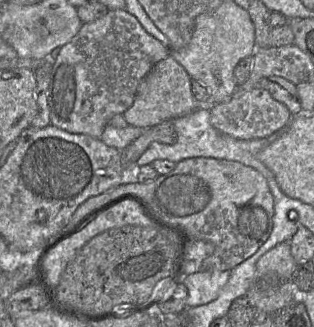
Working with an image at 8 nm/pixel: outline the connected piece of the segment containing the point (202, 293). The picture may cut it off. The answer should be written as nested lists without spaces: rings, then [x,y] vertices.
[[[200,270],[183,276],[183,283],[188,295],[186,308],[207,304],[216,299],[221,289],[228,282],[231,270]]]

